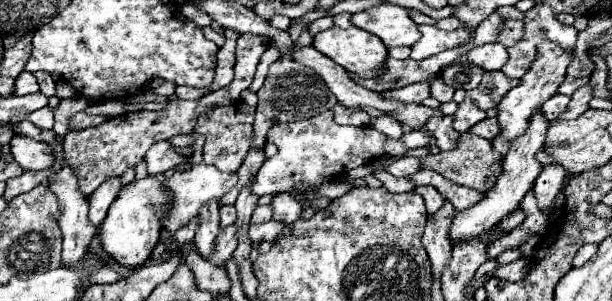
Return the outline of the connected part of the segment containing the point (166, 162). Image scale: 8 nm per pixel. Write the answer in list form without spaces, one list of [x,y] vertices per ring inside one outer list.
[[[168,142],[152,144],[152,148],[146,152],[144,160],[146,160],[146,168],[148,168],[150,176],[164,174],[166,170],[172,170],[174,166],[178,166],[182,162],[188,162],[188,158],[174,152],[174,148]]]

